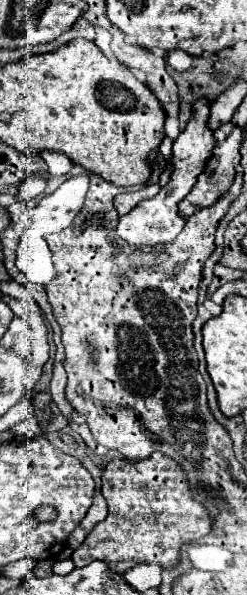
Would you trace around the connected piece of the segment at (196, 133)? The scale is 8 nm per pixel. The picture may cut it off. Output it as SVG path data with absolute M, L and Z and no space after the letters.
M198 98L198 102L194 102L194 114L192 114L190 122L182 130L182 134L174 140L172 158L170 158L170 162L172 162L170 182L156 196L138 202L138 206L132 212L128 212L126 216L120 218L116 234L124 242L136 244L136 246L154 246L160 242L172 242L182 232L186 220L178 214L178 204L192 190L194 182L198 180L198 174L202 174L202 170L206 170L206 158L210 158L210 150L214 150L214 134L208 126L212 102L214 100L210 100L210 98Z

